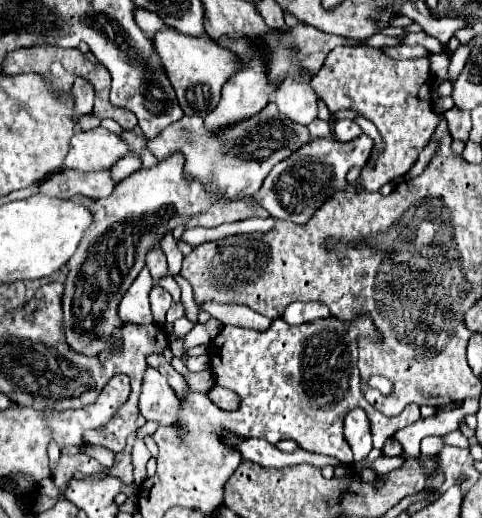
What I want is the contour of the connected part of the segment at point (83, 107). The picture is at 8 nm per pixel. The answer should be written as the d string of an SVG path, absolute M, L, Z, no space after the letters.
M77 79L73 83L73 107L75 107L75 113L77 115L89 115L93 111L93 87L85 81L85 79Z

